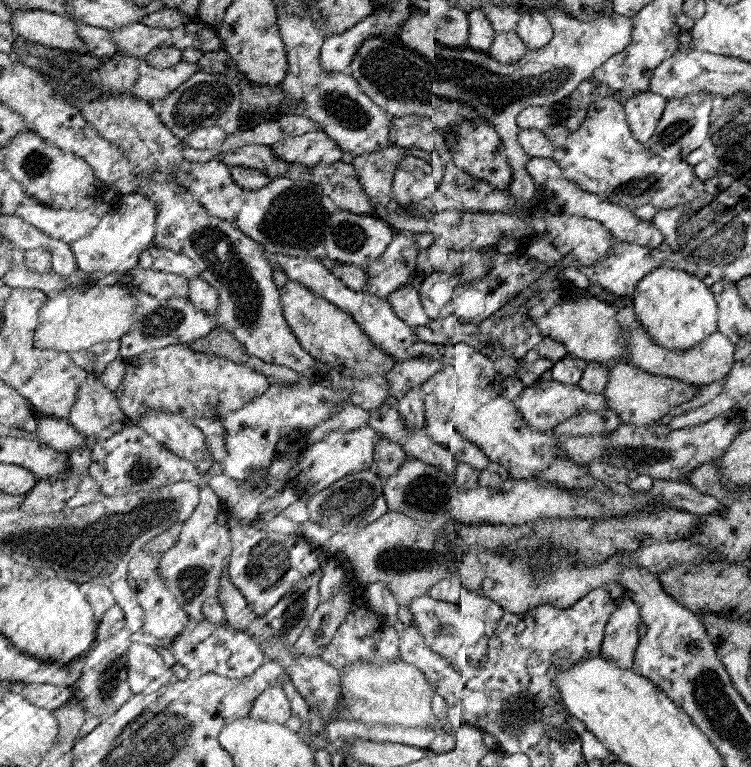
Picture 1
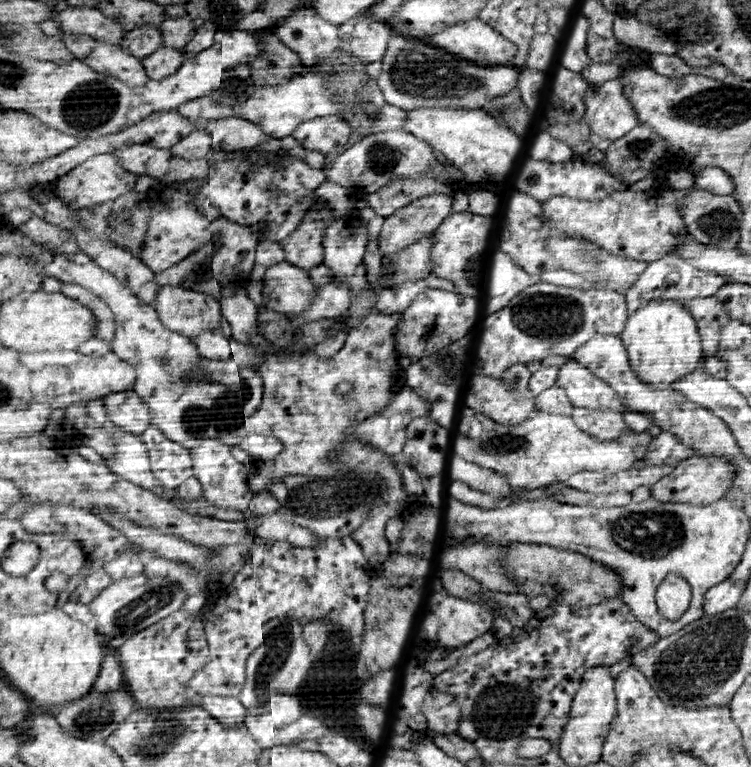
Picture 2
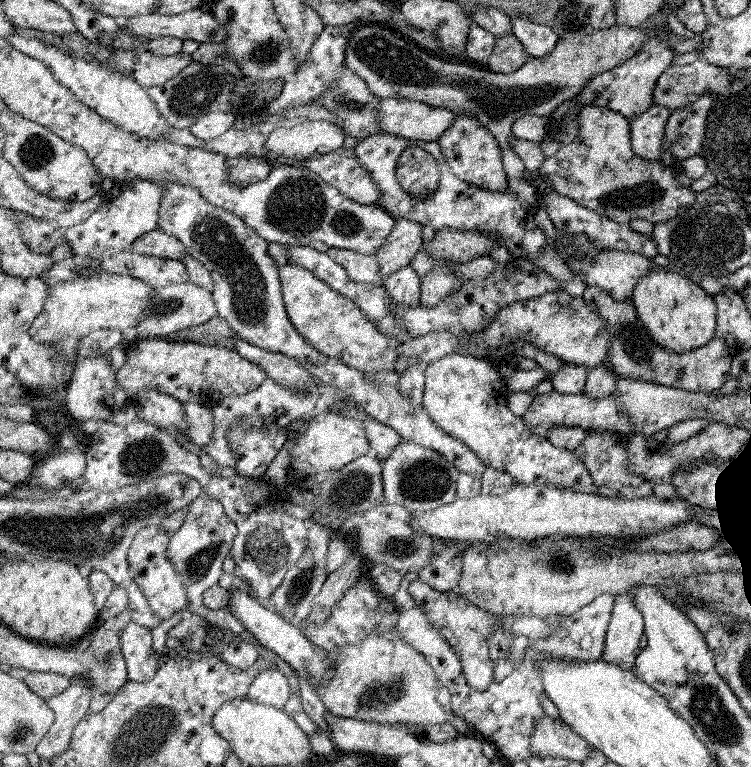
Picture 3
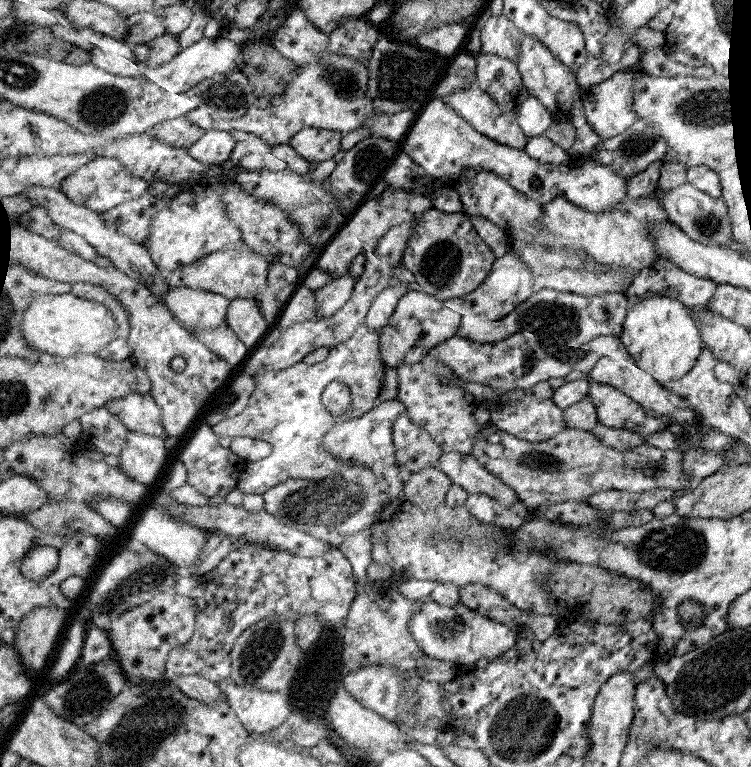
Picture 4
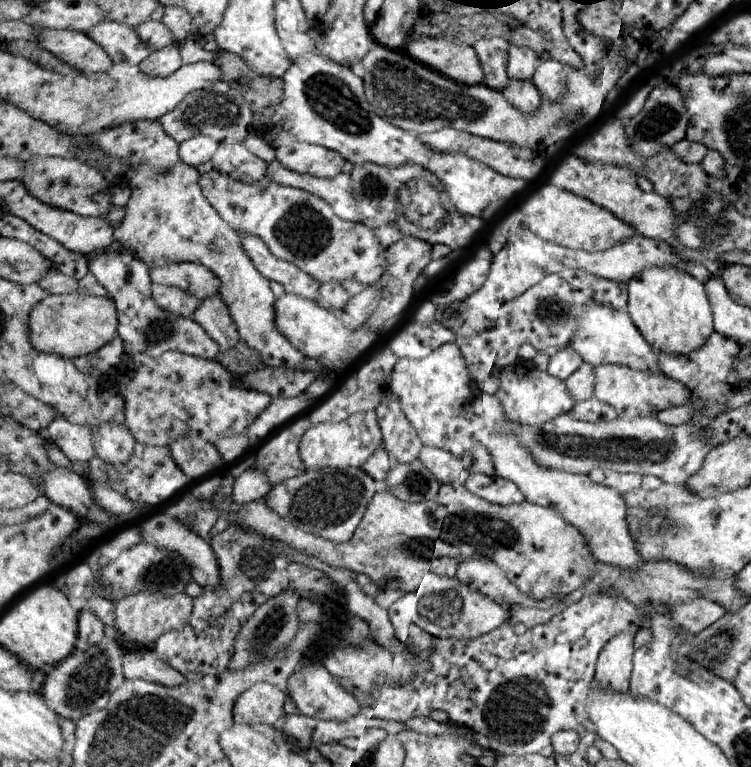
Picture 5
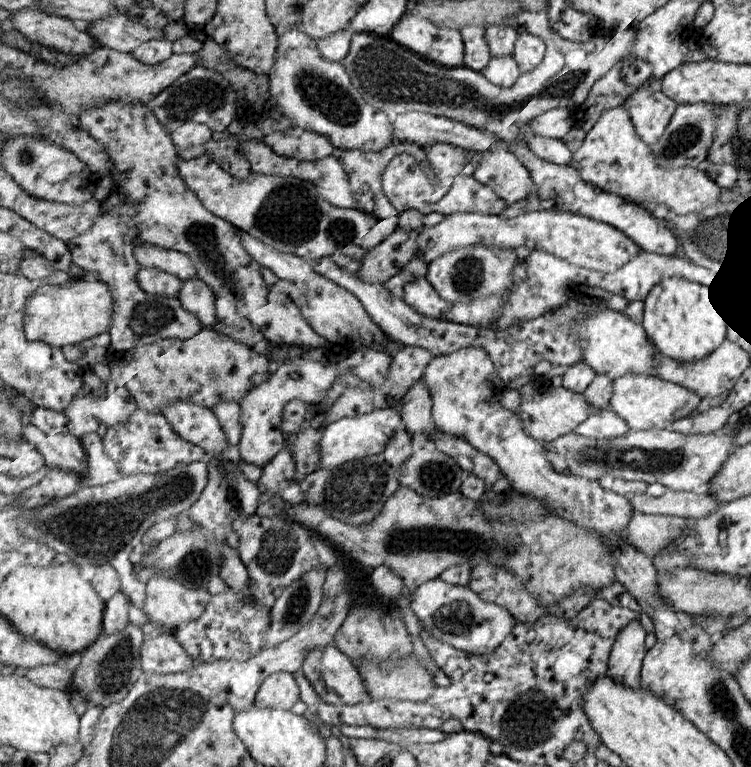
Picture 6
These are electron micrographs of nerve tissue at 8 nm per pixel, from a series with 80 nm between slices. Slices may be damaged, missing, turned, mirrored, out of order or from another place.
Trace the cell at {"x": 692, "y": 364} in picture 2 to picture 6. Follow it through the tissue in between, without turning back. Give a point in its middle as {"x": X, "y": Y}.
{"x": 688, "y": 321}

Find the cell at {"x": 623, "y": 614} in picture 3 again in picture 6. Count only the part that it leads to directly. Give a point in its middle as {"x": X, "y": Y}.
{"x": 627, "y": 659}

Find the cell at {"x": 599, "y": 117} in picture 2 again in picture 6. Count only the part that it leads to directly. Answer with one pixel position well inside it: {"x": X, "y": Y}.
{"x": 652, "y": 111}

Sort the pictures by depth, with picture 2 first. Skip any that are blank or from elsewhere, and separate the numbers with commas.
2, 4, 5, 6, 1, 3

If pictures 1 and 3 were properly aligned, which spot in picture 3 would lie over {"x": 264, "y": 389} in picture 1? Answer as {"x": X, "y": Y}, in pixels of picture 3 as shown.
{"x": 263, "y": 377}

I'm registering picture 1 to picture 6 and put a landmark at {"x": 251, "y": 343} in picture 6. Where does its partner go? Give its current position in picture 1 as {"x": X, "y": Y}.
{"x": 243, "y": 362}

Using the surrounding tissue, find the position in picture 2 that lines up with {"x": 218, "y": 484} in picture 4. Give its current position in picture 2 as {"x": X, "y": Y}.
{"x": 232, "y": 500}

